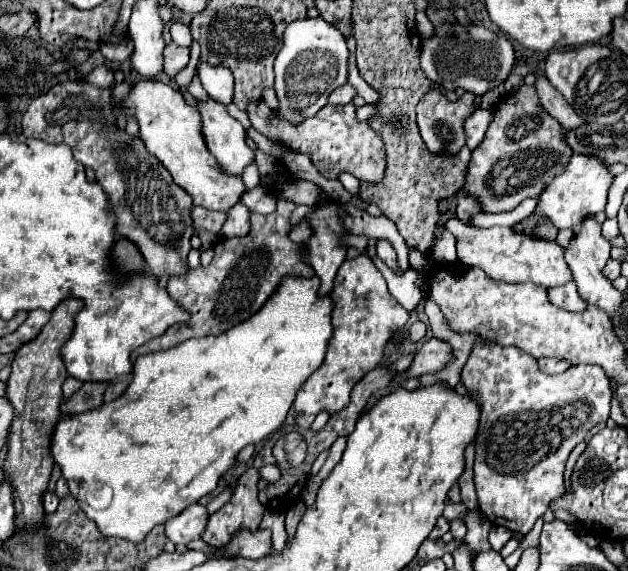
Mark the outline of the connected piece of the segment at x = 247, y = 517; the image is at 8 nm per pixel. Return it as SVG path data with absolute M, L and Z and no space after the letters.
M249 468L237 482L231 500L209 516L203 540L211 546L225 546L239 530L257 530L265 506L259 502L257 482L261 480L257 468Z

